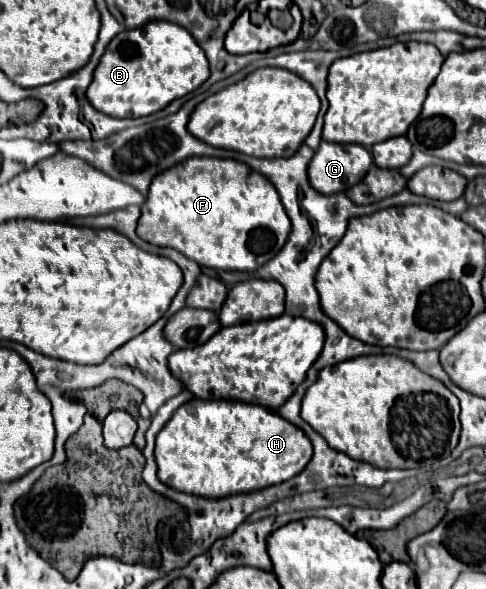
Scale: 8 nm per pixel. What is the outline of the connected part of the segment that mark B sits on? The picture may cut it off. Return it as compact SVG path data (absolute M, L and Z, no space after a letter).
M153 20L143 28L123 30L107 46L93 74L87 98L95 110L117 118L141 118L163 110L175 98L191 94L209 78L209 62L201 46L179 24Z

